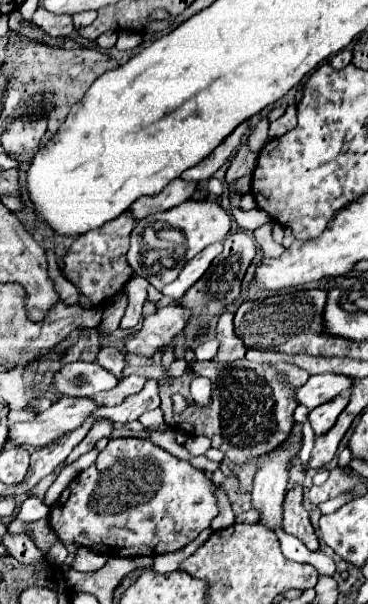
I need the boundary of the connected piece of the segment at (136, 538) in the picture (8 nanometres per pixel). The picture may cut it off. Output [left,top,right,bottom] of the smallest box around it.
[49,439,217,557]

